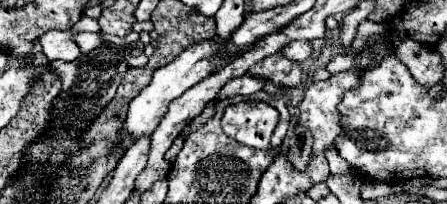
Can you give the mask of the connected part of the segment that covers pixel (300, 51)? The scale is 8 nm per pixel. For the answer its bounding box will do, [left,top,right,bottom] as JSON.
[282,42,312,62]

